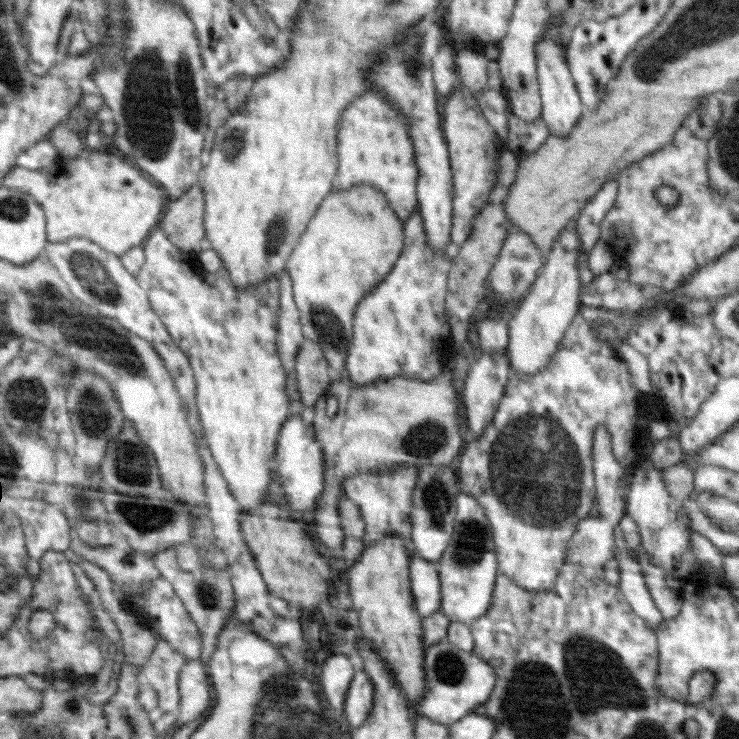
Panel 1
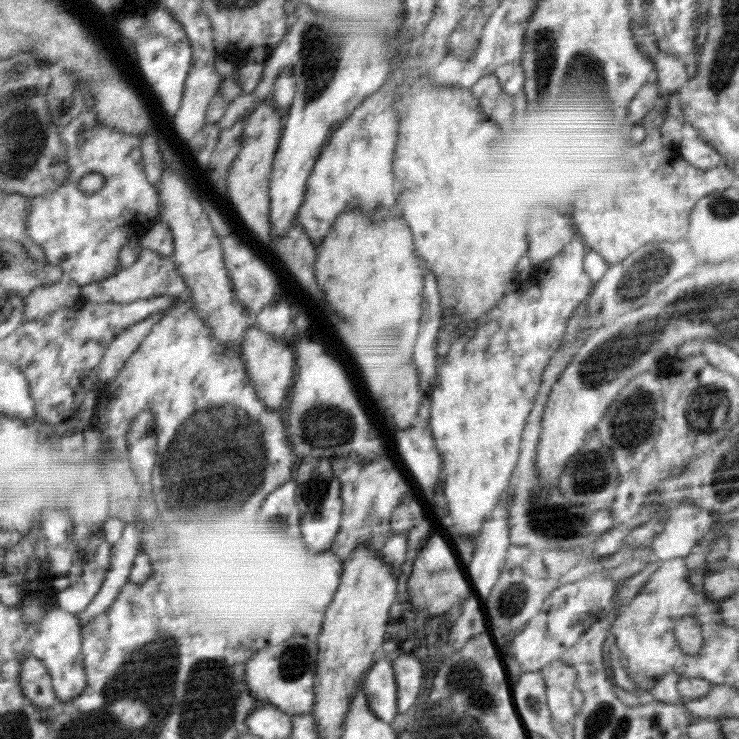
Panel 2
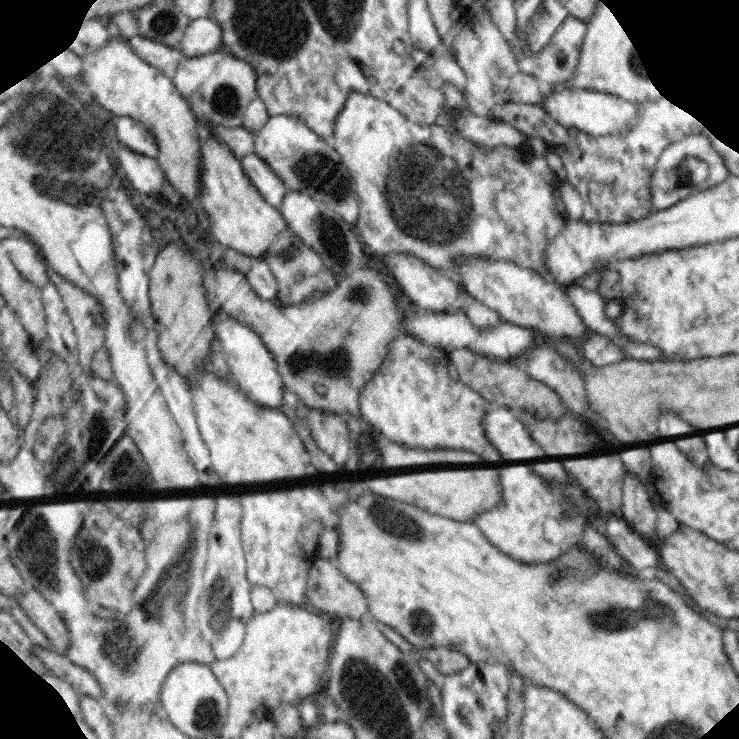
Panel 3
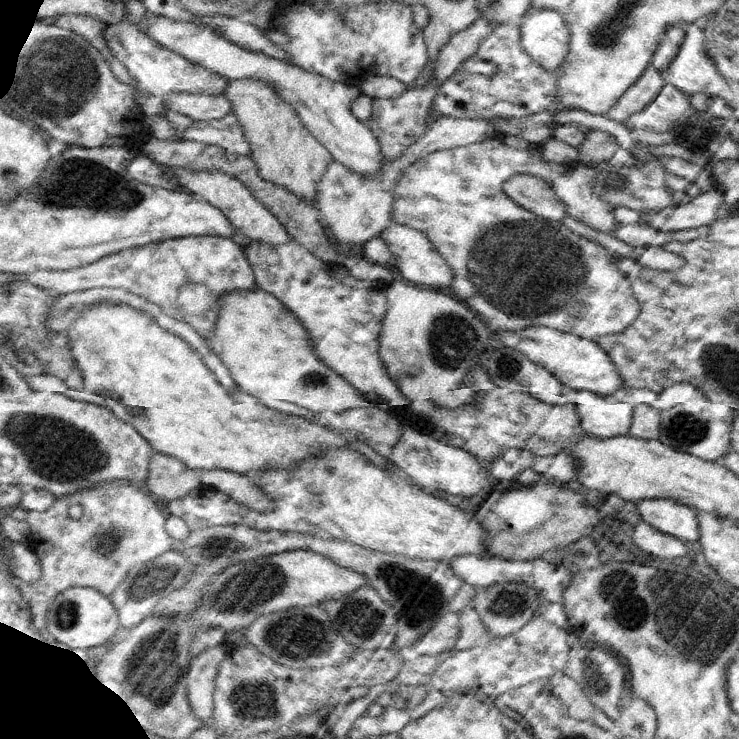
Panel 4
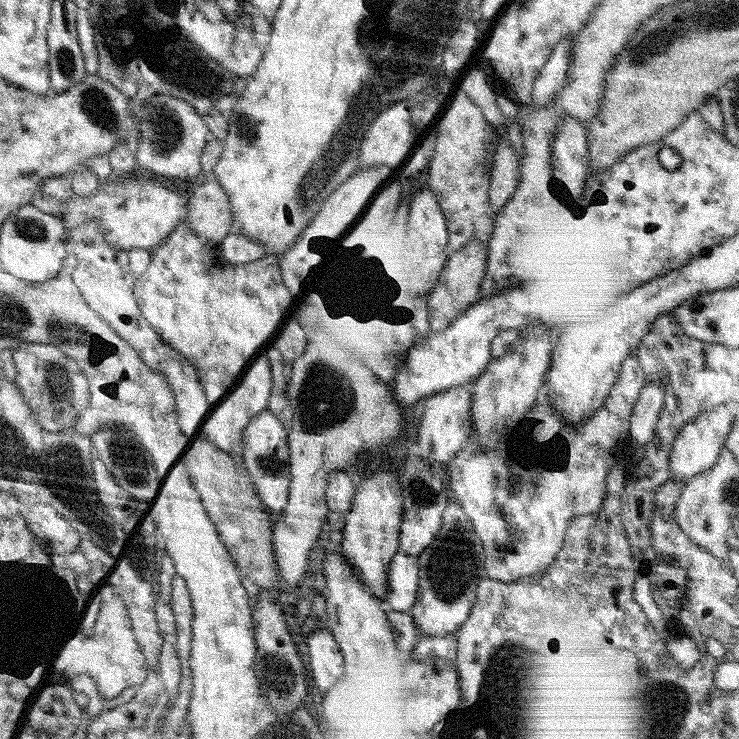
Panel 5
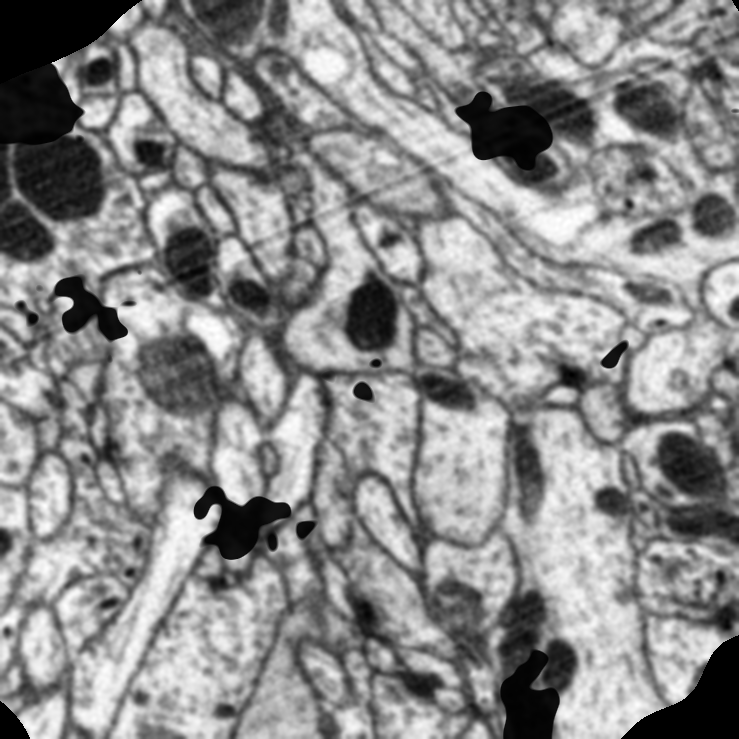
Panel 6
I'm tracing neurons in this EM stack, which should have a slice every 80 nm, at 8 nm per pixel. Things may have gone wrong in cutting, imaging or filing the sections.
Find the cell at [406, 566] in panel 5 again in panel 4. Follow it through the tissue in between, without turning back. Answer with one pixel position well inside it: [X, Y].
[606, 412]

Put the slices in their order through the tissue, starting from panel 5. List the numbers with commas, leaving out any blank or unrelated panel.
5, 6, 3, 1, 2, 4

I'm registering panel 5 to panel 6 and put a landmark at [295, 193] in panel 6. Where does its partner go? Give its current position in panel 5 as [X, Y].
[329, 552]

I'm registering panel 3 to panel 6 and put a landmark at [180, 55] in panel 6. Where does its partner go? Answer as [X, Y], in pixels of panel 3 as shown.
[119, 105]

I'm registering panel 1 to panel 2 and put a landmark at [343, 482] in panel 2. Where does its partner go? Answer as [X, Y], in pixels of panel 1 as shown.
[413, 493]

